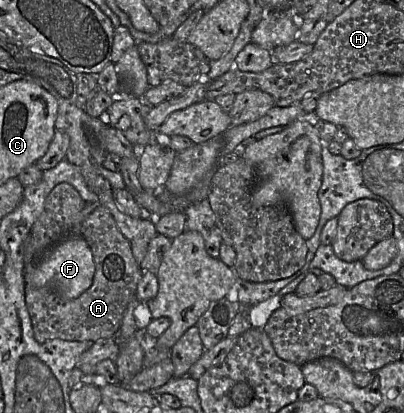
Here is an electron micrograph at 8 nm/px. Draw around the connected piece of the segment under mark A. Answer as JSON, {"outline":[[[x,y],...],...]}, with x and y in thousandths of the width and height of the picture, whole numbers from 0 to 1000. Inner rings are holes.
{"outline":[[[146,443],[116,475],[106,511],[62,586],[59,646],[67,634],[92,634],[151,581],[191,569],[215,584],[235,637],[228,690],[186,724],[163,724],[129,697],[62,688],[62,729],[94,831],[129,821],[245,826],[280,816],[300,789],[319,731],[337,719],[354,654],[329,620],[322,586],[260,499],[243,496],[225,511],[228,499],[205,484],[176,446]]]}

